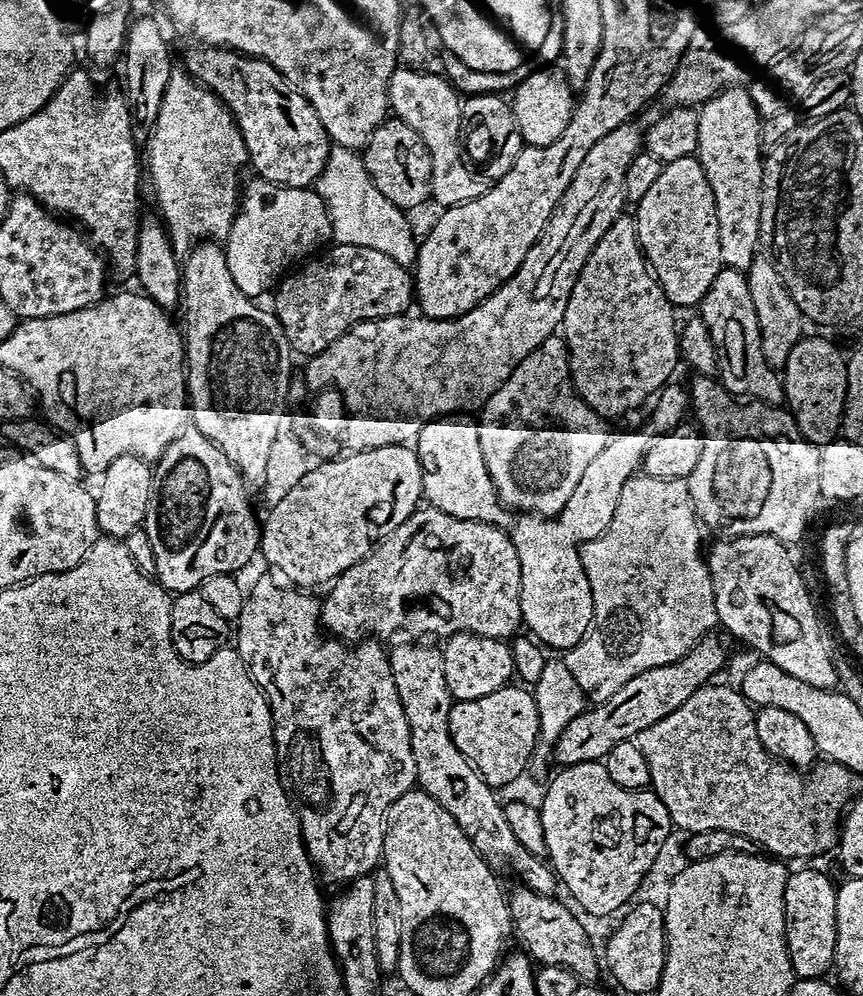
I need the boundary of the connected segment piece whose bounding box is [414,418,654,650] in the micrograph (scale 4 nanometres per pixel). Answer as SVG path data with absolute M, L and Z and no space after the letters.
M441 418L438 420L431 420L426 426L422 426L422 430L414 441L416 450L416 457L420 463L420 470L422 476L422 486L424 487L423 499L429 505L438 510L442 510L446 514L450 514L454 518L466 518L474 522L482 522L483 524L493 524L496 528L503 528L507 531L508 537L514 542L514 550L518 550L518 562L522 566L522 594L520 601L522 602L522 624L525 629L545 649L560 648L559 650L567 650L573 648L578 642L582 642L582 638L592 627L592 615L594 614L594 598L590 590L590 582L586 578L586 570L582 566L582 558L580 557L581 547L590 540L596 540L605 530L610 526L610 522L614 522L614 510L618 510L618 498L622 498L622 486L626 486L626 482L637 475L638 469L641 467L644 455L647 452L648 444L653 439L653 433L650 432L620 432L611 435L606 446L602 446L602 451L590 461L590 466L586 466L586 471L582 474L582 479L578 481L578 486L574 486L574 494L570 494L570 502L566 502L566 506L562 506L562 510L554 517L538 516L531 512L520 512L519 515L515 511L509 510L500 500L500 495L496 493L490 474L486 470L486 462L482 458L482 442L478 442L478 427L475 423L472 424L468 418Z

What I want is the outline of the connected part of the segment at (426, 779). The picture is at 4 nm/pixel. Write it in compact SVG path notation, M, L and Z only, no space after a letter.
M412 642L416 644L396 644L390 648L388 652L388 661L390 662L390 670L394 674L394 686L398 686L398 698L402 698L402 710L406 710L406 722L410 726L410 746L414 750L414 766L416 767L416 784L419 791L430 794L430 798L434 798L434 802L438 802L438 806L442 806L442 810L446 810L446 814L450 814L450 818L454 818L454 822L458 822L458 826L462 830L462 834L466 834L466 838L474 845L480 852L481 856L493 866L505 864L514 875L517 876L519 883L525 888L534 890L543 896L552 896L555 893L555 888L558 888L558 877L551 867L541 857L530 854L530 850L526 850L526 846L522 846L522 842L518 842L518 838L514 838L514 830L510 830L510 822L506 822L506 814L504 813L504 804L499 800L497 793L494 789L487 784L478 773L476 767L469 762L462 754L462 750L458 750L458 746L454 746L454 738L450 738L450 710L454 703L452 695L450 694L450 686L446 686L446 669L442 667L442 658L444 657L443 651L439 647L436 648L423 648L423 643Z

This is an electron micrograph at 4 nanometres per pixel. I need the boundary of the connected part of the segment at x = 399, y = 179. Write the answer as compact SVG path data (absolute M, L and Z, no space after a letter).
M385 118L378 127L372 131L370 138L362 149L366 174L378 186L378 190L394 206L411 210L419 204L428 204L432 191L430 190L430 150L426 150L426 142L418 138L406 122L395 118Z

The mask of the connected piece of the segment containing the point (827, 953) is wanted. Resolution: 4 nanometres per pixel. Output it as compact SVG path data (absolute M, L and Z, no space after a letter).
M816 868L789 871L784 891L784 940L788 944L788 957L792 971L799 979L818 980L827 977L836 963L836 890L837 885L824 872Z

